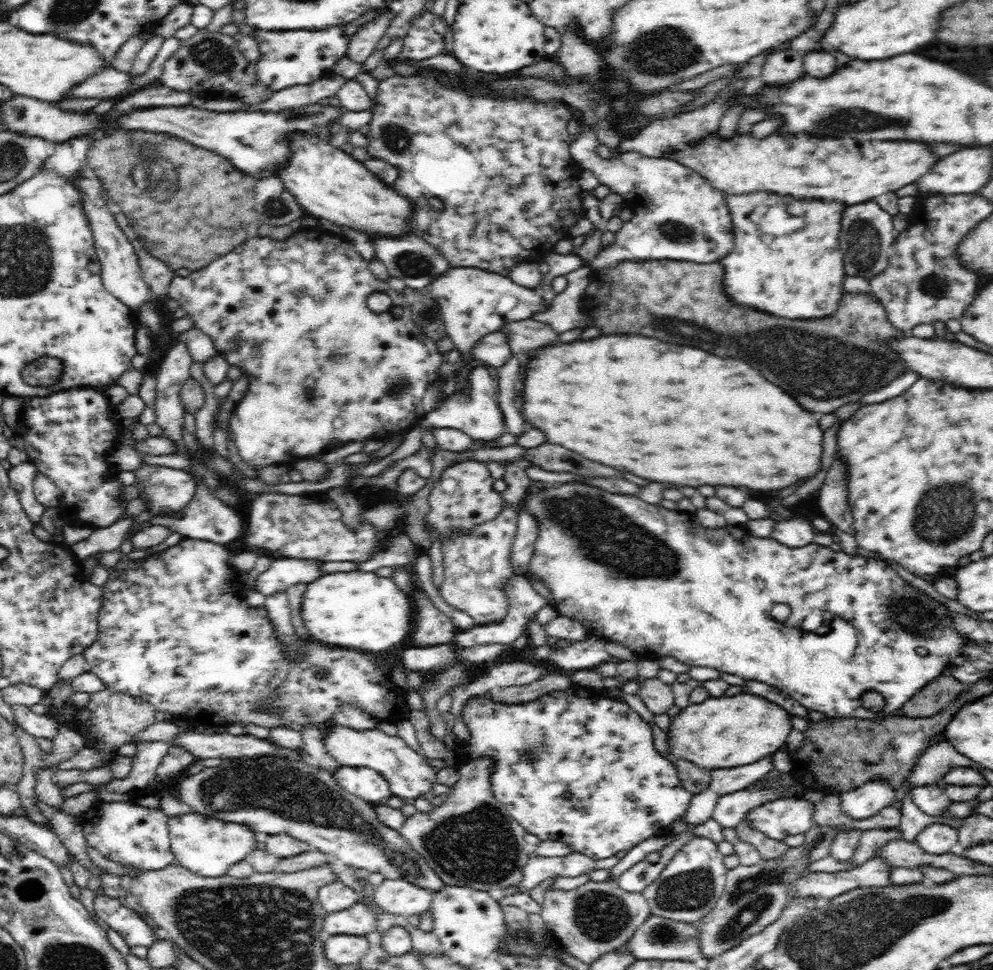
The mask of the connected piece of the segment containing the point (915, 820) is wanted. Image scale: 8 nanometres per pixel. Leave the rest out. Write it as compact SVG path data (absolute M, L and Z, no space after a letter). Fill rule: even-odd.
M910 777L905 779L900 786L898 796L900 796L902 809L902 824L900 829L904 831L904 840L912 841L920 834L921 830L928 828L930 824L943 823L958 830L964 823L965 819L942 818L942 816L932 816L920 810L918 805L914 804L911 797L911 780Z

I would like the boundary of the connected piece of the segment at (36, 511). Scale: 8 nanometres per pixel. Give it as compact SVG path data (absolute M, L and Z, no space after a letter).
M28 462L13 466L8 472L9 481L18 493L19 501L33 525L38 526L42 520L42 514L47 510L35 497L33 491L34 478L40 473L34 462Z

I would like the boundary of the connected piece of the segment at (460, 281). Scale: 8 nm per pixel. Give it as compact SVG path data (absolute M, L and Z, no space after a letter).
M451 267L448 274L444 272L426 290L438 301L440 311L442 311L442 319L444 319L445 331L452 341L454 341L455 349L459 352L460 358L462 358L461 365L458 365L458 369L455 370L456 377L454 377L453 394L459 394L459 396L472 392L470 377L471 372L474 370L474 365L470 365L470 362L475 360L472 350L476 348L476 344L480 342L481 338L484 338L484 336L487 336L491 332L500 331L506 324L510 324L510 322L533 319L536 314L542 314L542 312L546 312L549 309L546 298L538 295L534 289L518 286L518 284L514 284L507 276L480 270L479 268Z

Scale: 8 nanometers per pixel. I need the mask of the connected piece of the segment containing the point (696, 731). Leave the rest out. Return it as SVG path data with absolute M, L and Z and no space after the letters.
M740 691L740 694L732 696L732 692L722 697L710 697L704 704L692 704L686 710L681 710L678 718L672 721L671 733L667 735L671 745L671 755L686 760L692 760L704 769L732 768L746 766L762 758L773 756L786 744L793 728L793 716L776 702L770 702L760 695L749 691Z

